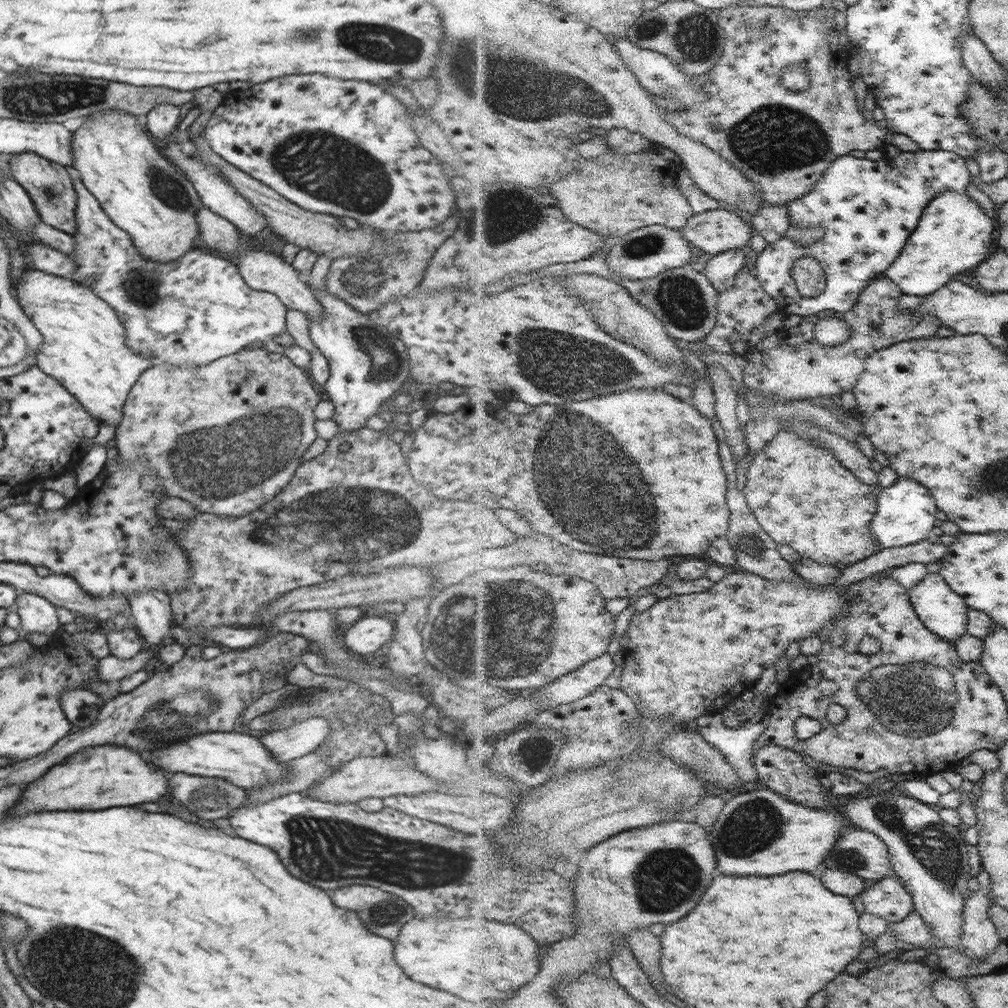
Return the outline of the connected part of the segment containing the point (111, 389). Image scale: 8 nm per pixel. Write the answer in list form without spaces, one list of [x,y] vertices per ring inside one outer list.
[[[28,270],[15,284],[17,298],[22,311],[38,329],[44,342],[36,354],[36,367],[47,376],[58,380],[70,394],[73,394],[80,404],[99,422],[99,426],[118,428],[122,418],[125,400],[130,389],[140,377],[140,374],[155,365],[155,360],[142,357],[126,345],[126,329],[118,319],[116,311],[104,300],[100,299],[87,285],[78,284],[72,278],[48,274],[39,270]]]

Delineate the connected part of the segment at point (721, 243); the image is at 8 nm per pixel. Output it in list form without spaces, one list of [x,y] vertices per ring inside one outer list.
[[[716,209],[695,214],[683,232],[696,248],[715,256],[748,246],[754,226],[736,212]]]

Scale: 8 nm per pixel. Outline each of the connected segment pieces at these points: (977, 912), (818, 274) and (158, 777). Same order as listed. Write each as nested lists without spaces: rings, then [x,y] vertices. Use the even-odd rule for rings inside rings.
[[[986,869],[980,870],[965,902],[965,919],[961,932],[961,946],[973,960],[982,960],[992,954],[1002,942],[995,924],[990,920],[990,877]]]
[[[805,256],[795,264],[793,273],[801,294],[806,298],[816,298],[826,292],[828,277],[820,260]]]
[[[102,744],[94,748],[85,748],[62,760],[58,768],[50,768],[46,776],[42,776],[38,782],[30,784],[24,792],[22,806],[14,812],[42,812],[42,808],[36,808],[38,804],[46,804],[46,808],[115,808],[135,807],[142,803],[156,803],[166,793],[170,792],[168,786],[169,774],[162,770],[156,770],[154,766],[146,764],[136,752],[130,752],[128,748],[114,748],[112,744]]]

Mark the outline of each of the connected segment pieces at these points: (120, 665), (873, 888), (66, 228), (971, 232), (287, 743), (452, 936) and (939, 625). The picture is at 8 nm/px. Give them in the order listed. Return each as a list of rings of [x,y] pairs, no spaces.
[[[142,650],[128,660],[116,658],[111,654],[99,659],[97,671],[99,672],[99,680],[109,682],[111,680],[122,680],[139,670],[145,670],[146,663],[150,660],[152,652]]]
[[[900,876],[871,883],[861,897],[867,913],[882,916],[892,924],[908,919],[916,911],[913,892]]]
[[[33,152],[14,154],[9,159],[9,167],[13,179],[24,188],[34,203],[41,221],[52,228],[73,235],[77,227],[78,208],[72,170]]]
[[[941,192],[925,208],[917,231],[910,237],[901,258],[885,275],[899,284],[905,294],[932,295],[945,287],[950,276],[987,259],[990,247],[996,245],[996,225],[995,219],[988,217],[967,193]]]
[[[307,718],[283,728],[270,731],[259,739],[279,761],[288,763],[312,753],[331,733],[330,723],[324,718]]]
[[[412,918],[405,922],[400,936],[394,944],[396,962],[404,968],[404,972],[426,986],[450,992],[462,1000],[478,1002],[478,1000],[500,1000],[504,1002],[508,992],[518,992],[522,986],[530,984],[541,974],[543,961],[540,961],[541,943],[525,928],[510,924],[504,920],[488,920],[488,918]]]
[[[939,573],[928,574],[911,590],[918,616],[939,637],[952,643],[966,634],[968,602]]]

